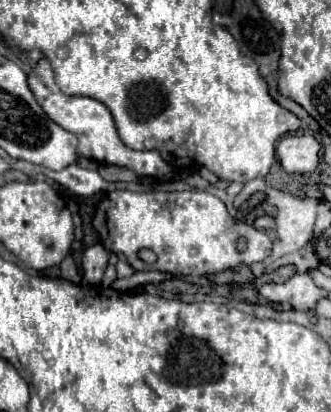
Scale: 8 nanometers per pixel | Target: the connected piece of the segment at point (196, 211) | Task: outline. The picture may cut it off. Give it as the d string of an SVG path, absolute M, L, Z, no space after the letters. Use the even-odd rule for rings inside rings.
M111 191L97 207L95 229L101 235L103 247L113 253L123 253L135 271L143 269L169 269L169 273L183 275L207 275L233 269L241 263L251 265L271 255L271 239L265 231L247 223L237 223L227 213L223 201L205 191ZM237 237L247 239L247 249L237 253ZM141 247L153 249L157 261L153 265L143 263L137 253Z

